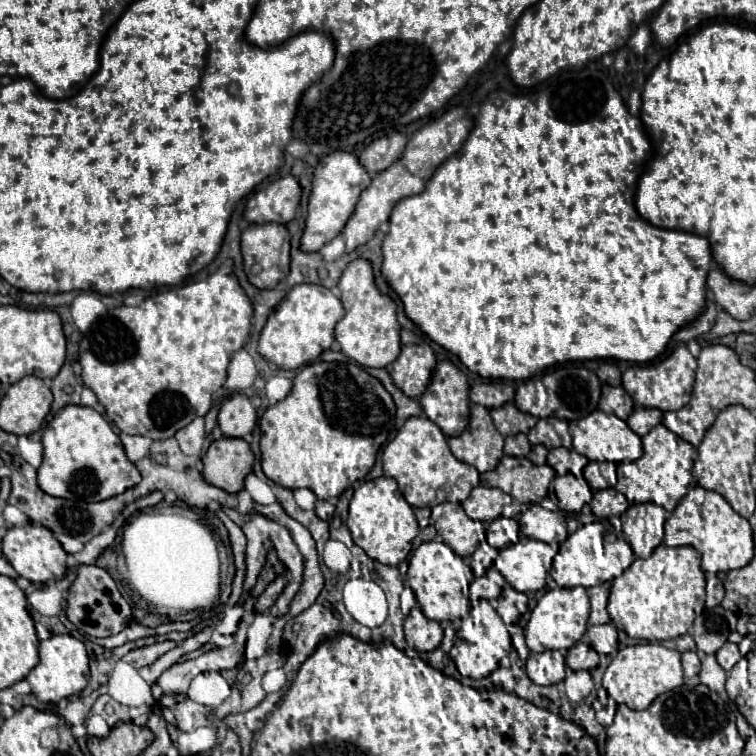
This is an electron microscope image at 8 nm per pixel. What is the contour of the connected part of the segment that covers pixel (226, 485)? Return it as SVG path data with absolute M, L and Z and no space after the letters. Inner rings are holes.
M221 437L219 441L213 441L203 455L203 477L207 483L227 493L237 493L251 473L253 459L253 451L245 439Z

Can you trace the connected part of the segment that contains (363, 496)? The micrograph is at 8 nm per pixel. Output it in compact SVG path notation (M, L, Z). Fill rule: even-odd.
M379 477L373 481L365 481L361 487L355 489L351 505L349 505L349 519L347 527L353 535L353 541L375 561L383 565L399 565L411 553L413 539L419 533L417 519L413 515L411 505L403 499L395 479Z

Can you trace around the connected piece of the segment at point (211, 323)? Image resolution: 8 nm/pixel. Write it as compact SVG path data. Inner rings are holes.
M229 259L205 280L161 291L137 307L121 305L109 309L81 339L79 361L83 365L83 383L93 389L107 415L123 433L143 435L153 441L169 439L211 409L211 397L225 383L231 355L249 337L251 315L253 305L233 274L233 262Z

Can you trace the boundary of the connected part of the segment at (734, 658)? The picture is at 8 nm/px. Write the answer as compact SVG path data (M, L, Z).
M725 643L717 653L715 653L715 657L717 657L717 663L725 669L725 671L729 671L743 655L739 653L739 649L737 649L737 645L735 643Z

